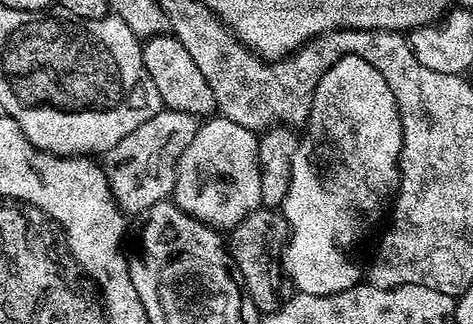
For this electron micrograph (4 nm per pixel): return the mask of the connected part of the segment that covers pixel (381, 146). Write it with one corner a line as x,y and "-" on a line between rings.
353,53
346,54
325,71
312,92
312,106
292,160
290,191
286,191
282,206
289,235
280,255
280,264
287,280
289,277
299,292
324,295
361,284
362,269
356,266
348,252
359,243
360,237
367,235
380,212
383,209
385,212
386,202
395,198
400,188
401,151
402,119
390,83
386,83
382,71
370,67
366,59

